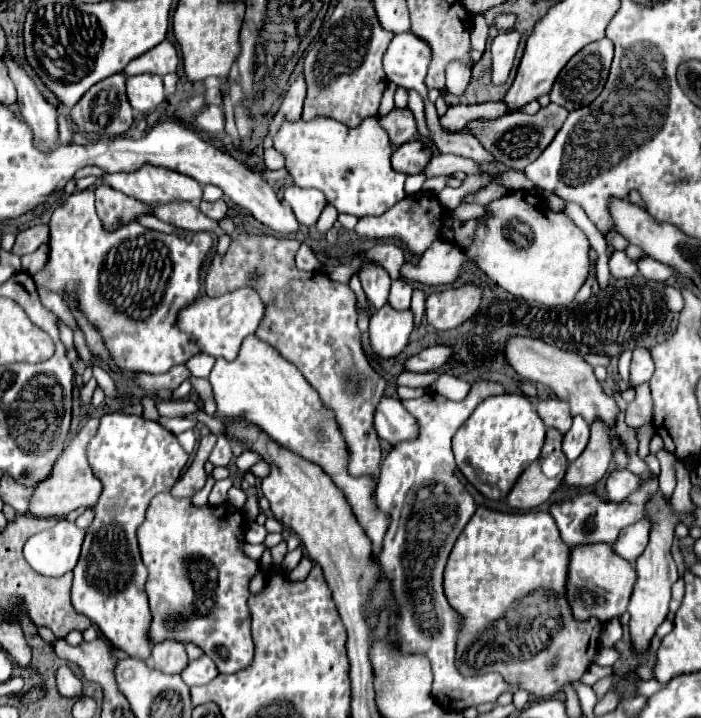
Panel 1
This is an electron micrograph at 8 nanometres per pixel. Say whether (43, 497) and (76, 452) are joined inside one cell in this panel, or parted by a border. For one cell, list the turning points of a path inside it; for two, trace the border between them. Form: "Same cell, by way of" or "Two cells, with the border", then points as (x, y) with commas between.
Same cell, by way of (65, 481)

